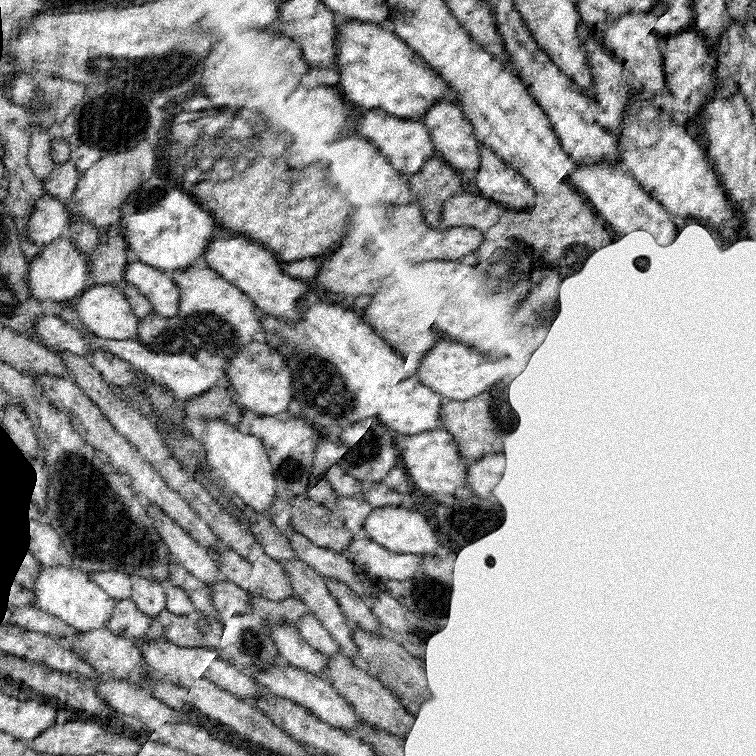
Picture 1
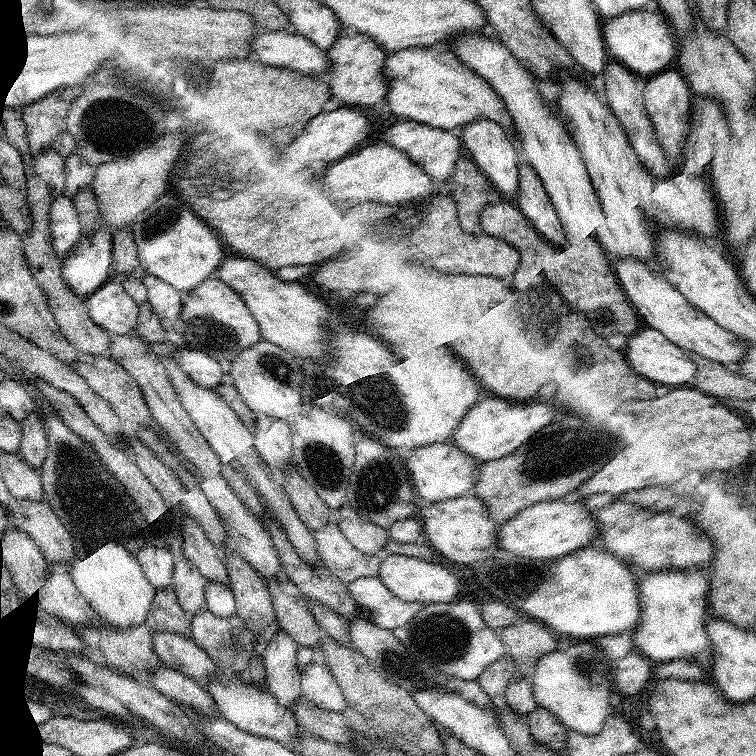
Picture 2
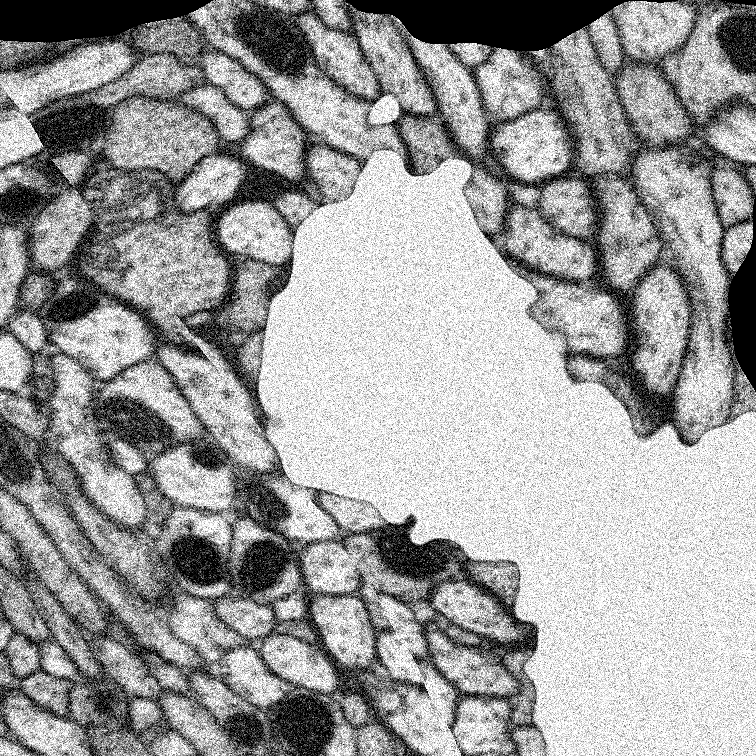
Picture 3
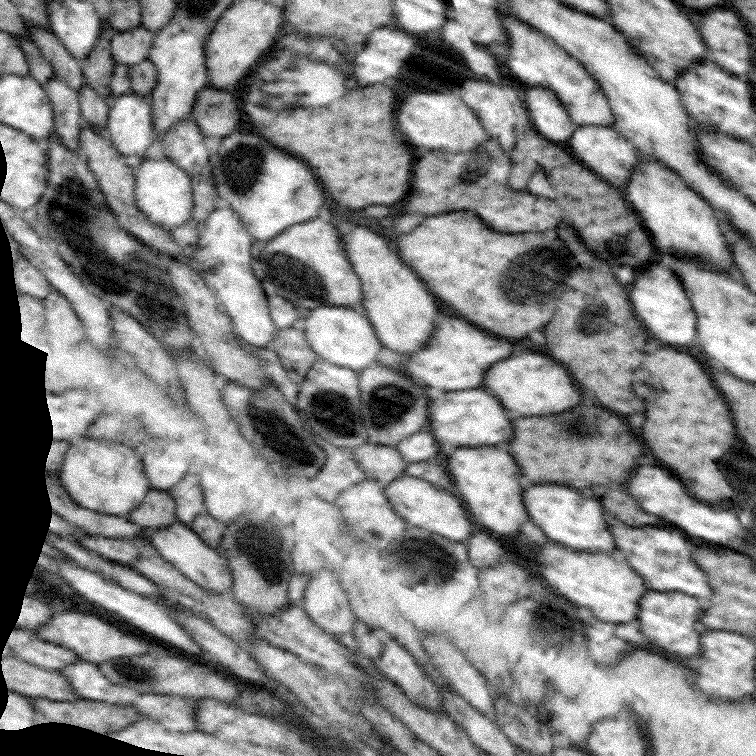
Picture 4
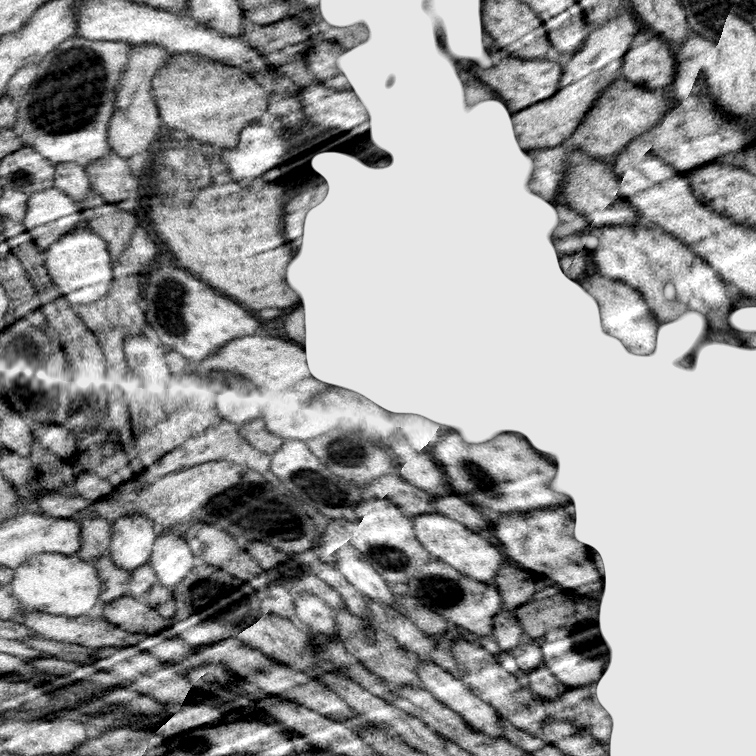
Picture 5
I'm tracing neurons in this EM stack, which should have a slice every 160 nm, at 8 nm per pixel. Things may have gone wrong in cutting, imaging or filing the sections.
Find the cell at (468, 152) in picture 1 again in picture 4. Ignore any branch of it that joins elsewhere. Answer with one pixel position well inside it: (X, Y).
(549, 119)

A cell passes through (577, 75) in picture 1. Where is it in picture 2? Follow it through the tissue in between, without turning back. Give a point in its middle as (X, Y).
(562, 3)

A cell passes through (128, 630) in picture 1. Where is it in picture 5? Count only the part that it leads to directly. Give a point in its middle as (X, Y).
(115, 581)

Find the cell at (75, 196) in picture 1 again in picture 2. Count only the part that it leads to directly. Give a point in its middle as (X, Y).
(122, 191)

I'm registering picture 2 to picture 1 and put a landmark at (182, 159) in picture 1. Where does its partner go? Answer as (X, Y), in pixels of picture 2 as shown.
(184, 179)

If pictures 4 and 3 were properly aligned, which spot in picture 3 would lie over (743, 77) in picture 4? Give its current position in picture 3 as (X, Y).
(598, 230)

